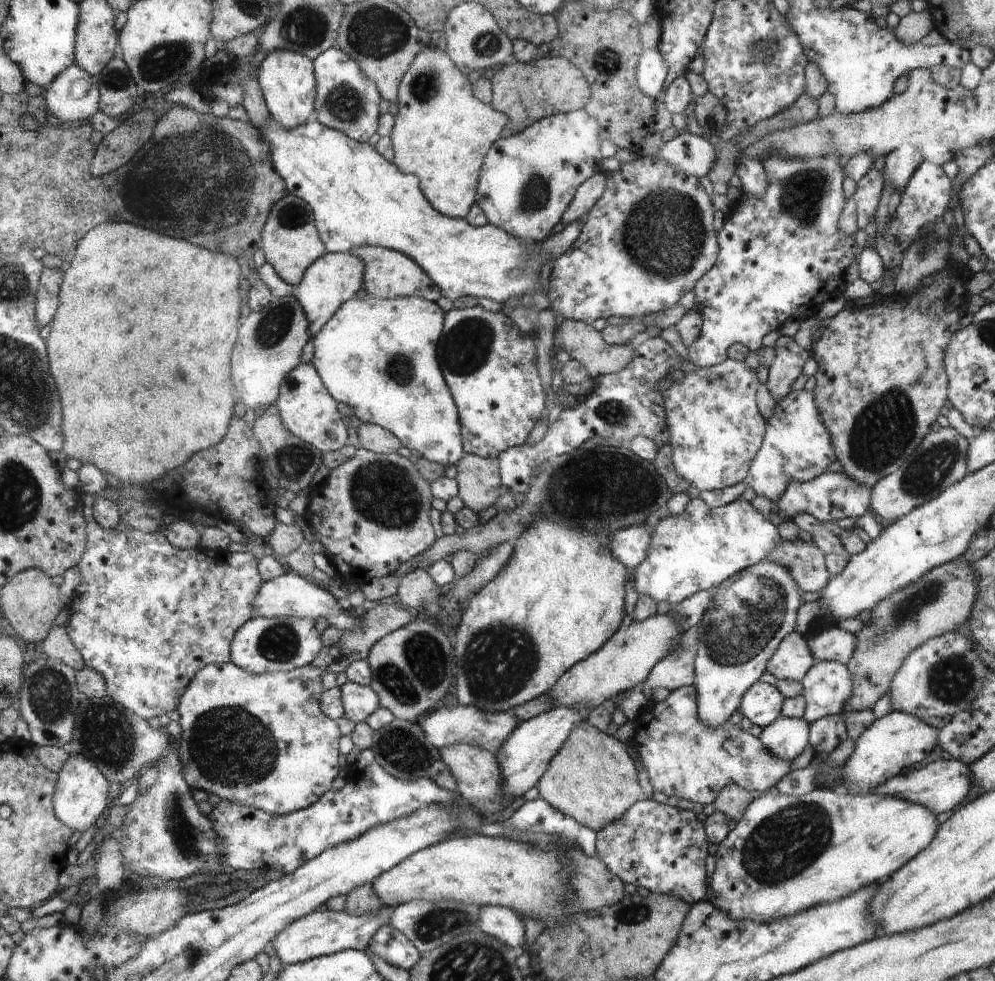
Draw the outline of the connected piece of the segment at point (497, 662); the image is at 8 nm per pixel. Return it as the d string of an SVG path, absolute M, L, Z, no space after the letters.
M546 519L536 520L530 528L522 532L520 538L514 542L512 556L510 556L508 564L504 566L504 570L494 580L481 587L475 595L471 595L469 601L466 601L465 612L456 631L458 664L456 698L458 698L458 704L478 706L480 710L486 710L486 712L512 711L518 706L524 705L525 702L548 693L557 684L562 674L568 672L578 662L584 661L592 653L596 653L596 650L617 632L618 626L622 624L622 618L624 618L624 584L626 584L628 568L614 558L608 548L608 540L610 540L608 535L601 538L598 534L584 530L580 526L562 526L562 524L554 524Z

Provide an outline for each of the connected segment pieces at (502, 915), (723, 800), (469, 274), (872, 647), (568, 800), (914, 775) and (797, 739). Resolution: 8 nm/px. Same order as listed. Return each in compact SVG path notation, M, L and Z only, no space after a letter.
M486 905L478 907L477 928L484 934L498 938L510 948L524 947L524 923L511 909L504 906Z
M730 784L718 793L713 803L716 811L722 812L727 819L738 822L745 816L746 810L756 800L756 797L755 793L744 790L742 786Z
M268 116L260 128L254 128L266 139L274 170L285 179L289 194L309 203L327 253L354 254L364 245L402 252L414 259L441 288L442 297L452 302L462 296L477 296L504 303L510 298L534 294L542 288L536 268L538 256L534 254L531 244L490 223L475 227L465 218L443 215L425 197L417 176L400 170L396 164L388 164L370 144L358 144L349 135L326 126L317 118L286 130L272 116Z
M961 557L936 566L918 581L896 590L874 606L870 618L864 620L862 628L854 634L857 648L852 660L846 664L852 669L854 681L854 694L850 696L848 710L873 710L876 702L889 694L892 677L913 650L932 638L958 631L960 626L968 624L974 596L978 594L974 578L970 563Z
M583 721L570 734L549 765L548 772L537 782L540 798L578 824L596 833L602 826L624 816L640 800L636 766L624 744L614 736Z
M937 759L936 762L926 764L918 770L914 770L906 777L902 774L892 776L886 782L878 784L876 788L868 790L868 795L878 794L878 796L890 795L894 798L905 798L910 802L920 804L927 807L932 814L938 815L942 812L953 812L962 804L962 801L973 786L973 771L970 770L970 765L958 759L942 760Z
M780 716L762 729L759 738L770 754L792 763L808 746L809 723L803 718Z

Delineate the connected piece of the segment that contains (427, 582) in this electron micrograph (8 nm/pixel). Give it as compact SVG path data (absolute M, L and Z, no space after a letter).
M416 569L400 579L395 600L406 606L418 608L436 600L440 594L438 587L426 569Z

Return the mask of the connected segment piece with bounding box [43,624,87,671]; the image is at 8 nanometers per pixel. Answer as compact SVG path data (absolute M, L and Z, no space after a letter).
M56 624L49 637L43 642L43 647L49 657L62 660L78 671L87 666L85 656L70 636L68 627L61 627Z

